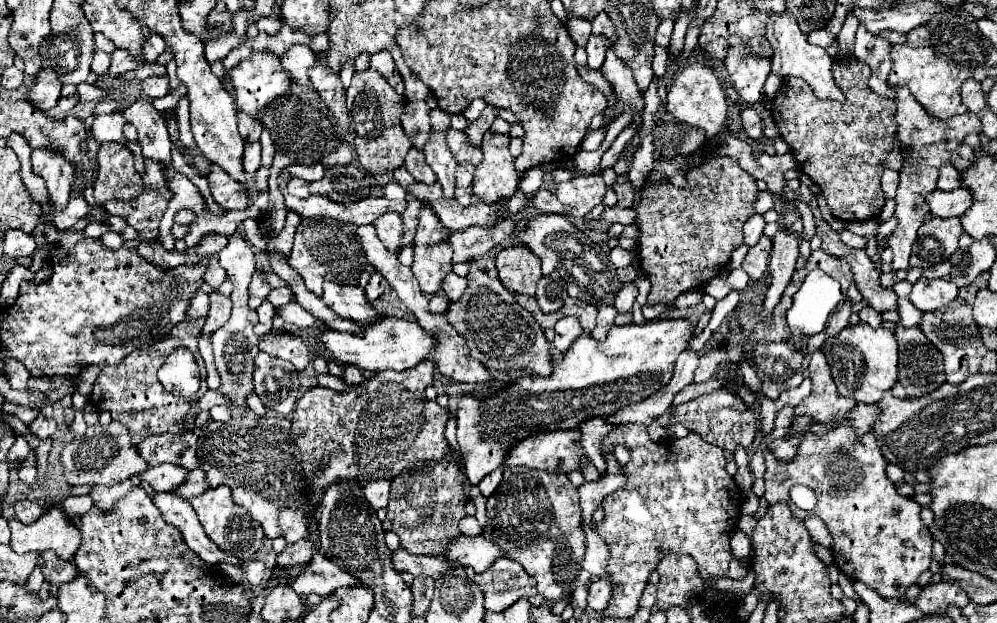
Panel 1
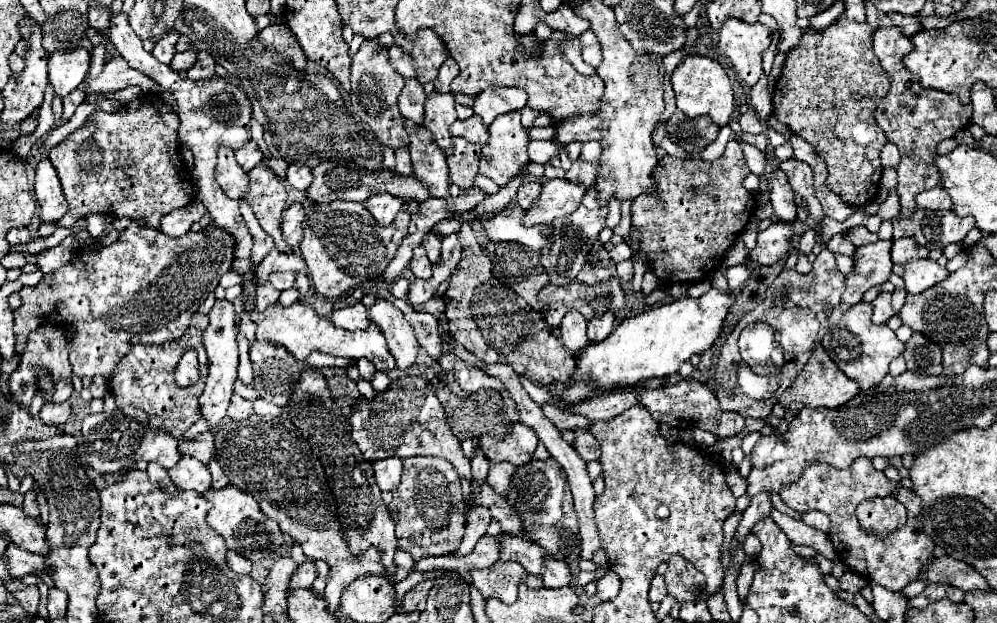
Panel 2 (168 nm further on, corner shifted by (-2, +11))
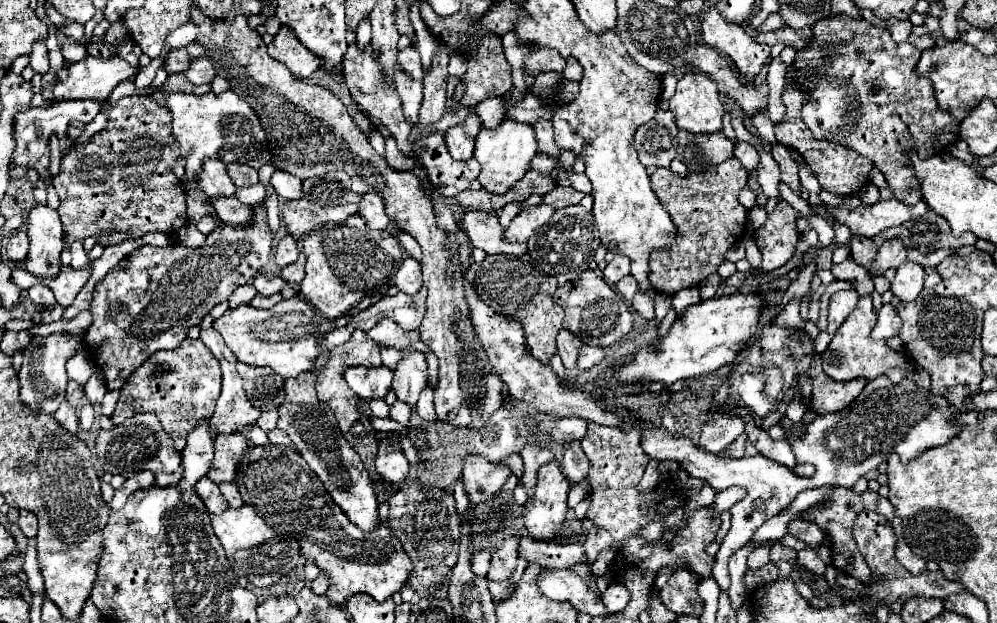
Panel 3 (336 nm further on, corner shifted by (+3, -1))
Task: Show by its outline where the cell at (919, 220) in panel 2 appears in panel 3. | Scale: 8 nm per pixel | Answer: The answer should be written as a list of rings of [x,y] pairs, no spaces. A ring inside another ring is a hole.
[[[928,212],[926,216],[888,228],[886,232],[878,234],[874,238],[874,242],[878,246],[882,246],[888,240],[902,240],[908,248],[914,248],[918,252],[936,252],[942,248],[958,248],[958,246],[968,246],[974,244],[978,238],[972,232],[964,232],[962,236],[952,236],[948,222],[936,214],[936,212]]]

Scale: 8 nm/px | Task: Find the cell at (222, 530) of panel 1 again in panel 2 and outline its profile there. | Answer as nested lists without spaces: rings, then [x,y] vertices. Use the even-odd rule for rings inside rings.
[[[227,486],[223,490],[209,490],[203,496],[209,502],[213,502],[213,510],[209,512],[207,522],[213,530],[217,530],[223,536],[229,550],[233,550],[233,552],[237,552],[237,554],[241,554],[253,562],[259,562],[259,560],[267,558],[267,554],[271,552],[271,542],[277,544],[277,546],[273,544],[275,550],[281,548],[283,532],[279,530],[279,526],[273,518],[269,518],[261,512],[259,502],[251,494],[239,490],[237,486]]]

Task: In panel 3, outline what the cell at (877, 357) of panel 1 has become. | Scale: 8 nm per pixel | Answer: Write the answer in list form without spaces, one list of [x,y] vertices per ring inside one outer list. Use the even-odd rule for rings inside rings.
[[[864,296],[858,300],[856,310],[838,328],[838,332],[834,334],[826,352],[822,352],[822,368],[830,378],[840,380],[840,382],[848,382],[854,378],[874,380],[874,378],[886,374],[894,366],[900,366],[904,370],[908,368],[908,358],[898,354],[896,350],[892,350],[886,344],[886,340],[872,340],[870,338],[870,330],[874,328],[874,324],[876,324],[876,312],[872,308],[872,298]]]

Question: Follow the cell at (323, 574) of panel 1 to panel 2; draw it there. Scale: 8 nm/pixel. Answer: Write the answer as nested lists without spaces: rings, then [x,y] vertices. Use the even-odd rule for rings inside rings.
[[[305,562],[303,566],[295,568],[295,572],[291,576],[291,582],[289,582],[289,590],[293,590],[293,588],[309,588],[313,584],[315,576],[317,576],[315,566],[311,562]]]

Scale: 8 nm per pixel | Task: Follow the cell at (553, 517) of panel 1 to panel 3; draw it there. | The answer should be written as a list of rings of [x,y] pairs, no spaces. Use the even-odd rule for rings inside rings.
[[[558,462],[544,464],[538,470],[538,484],[534,488],[534,496],[530,496],[528,502],[522,506],[524,526],[526,526],[526,530],[532,538],[536,538],[536,540],[558,540],[560,538],[560,530],[566,526],[566,512],[568,512],[566,496],[568,496],[568,490],[570,490],[570,482],[562,474],[562,468],[560,468]]]

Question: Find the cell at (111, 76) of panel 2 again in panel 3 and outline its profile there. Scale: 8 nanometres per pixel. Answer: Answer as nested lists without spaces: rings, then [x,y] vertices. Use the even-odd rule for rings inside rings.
[[[68,100],[68,102],[54,102],[48,108],[28,108],[26,112],[22,112],[22,116],[18,116],[18,120],[14,124],[16,150],[14,150],[12,162],[16,166],[26,166],[26,168],[32,170],[34,164],[42,158],[42,154],[48,146],[48,136],[50,134],[56,134],[58,138],[62,138],[72,120],[90,122],[100,112],[100,108],[102,108],[100,100]]]

